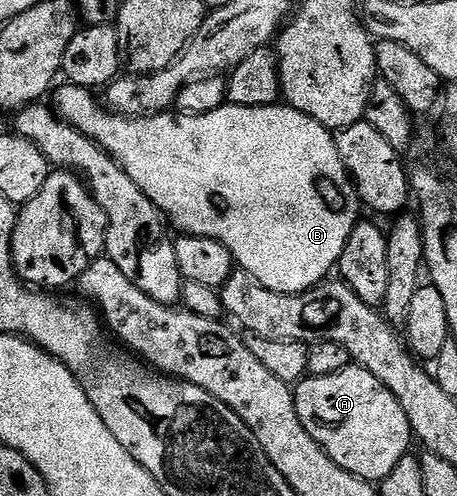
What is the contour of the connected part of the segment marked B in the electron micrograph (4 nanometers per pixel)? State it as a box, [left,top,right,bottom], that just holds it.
[53,83,361,293]

